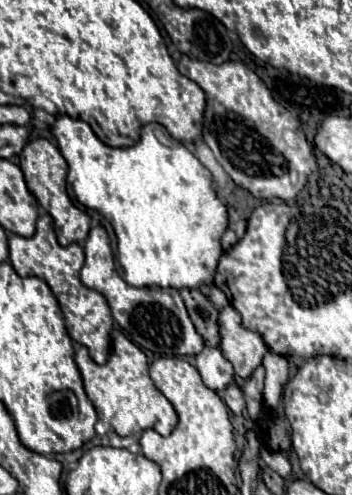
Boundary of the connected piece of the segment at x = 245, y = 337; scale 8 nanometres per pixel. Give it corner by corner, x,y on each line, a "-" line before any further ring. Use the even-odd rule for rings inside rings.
231,306
219,310
219,350
233,364
235,374
249,380
267,354
265,342
257,332
241,328
241,320

